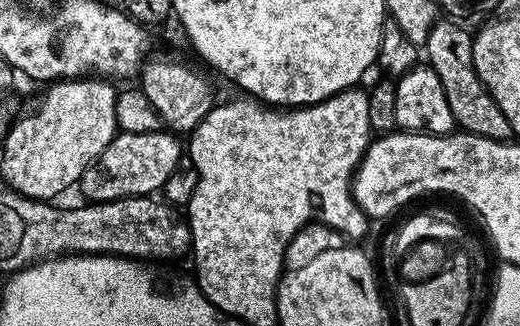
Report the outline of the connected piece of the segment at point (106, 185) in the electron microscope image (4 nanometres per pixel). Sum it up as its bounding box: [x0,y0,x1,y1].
[79,128,183,203]

